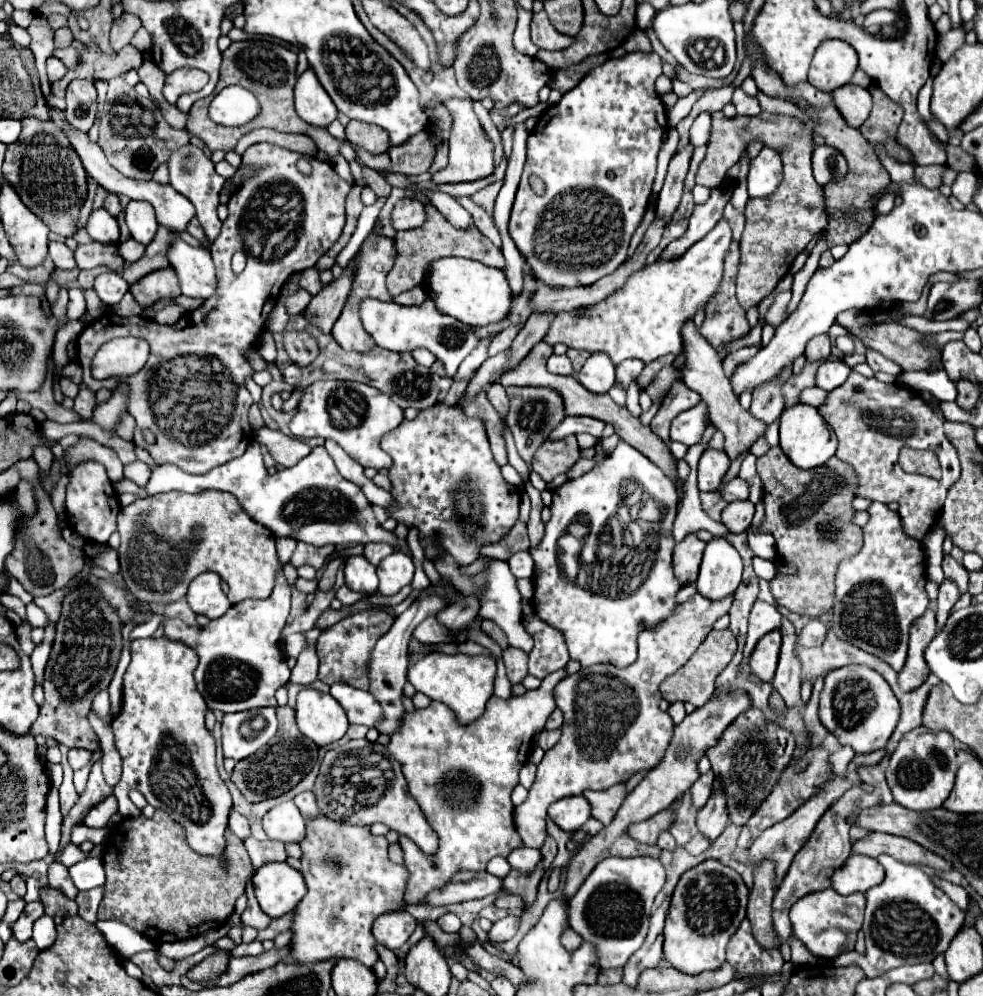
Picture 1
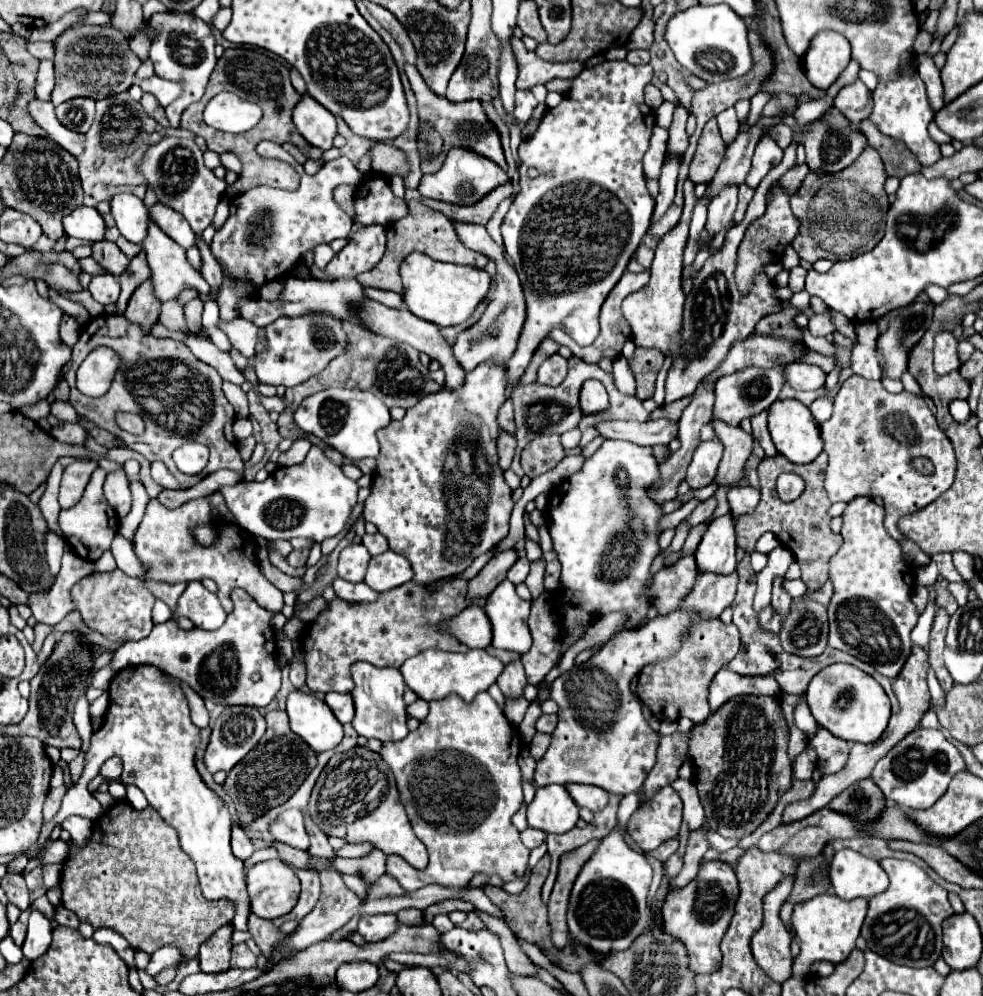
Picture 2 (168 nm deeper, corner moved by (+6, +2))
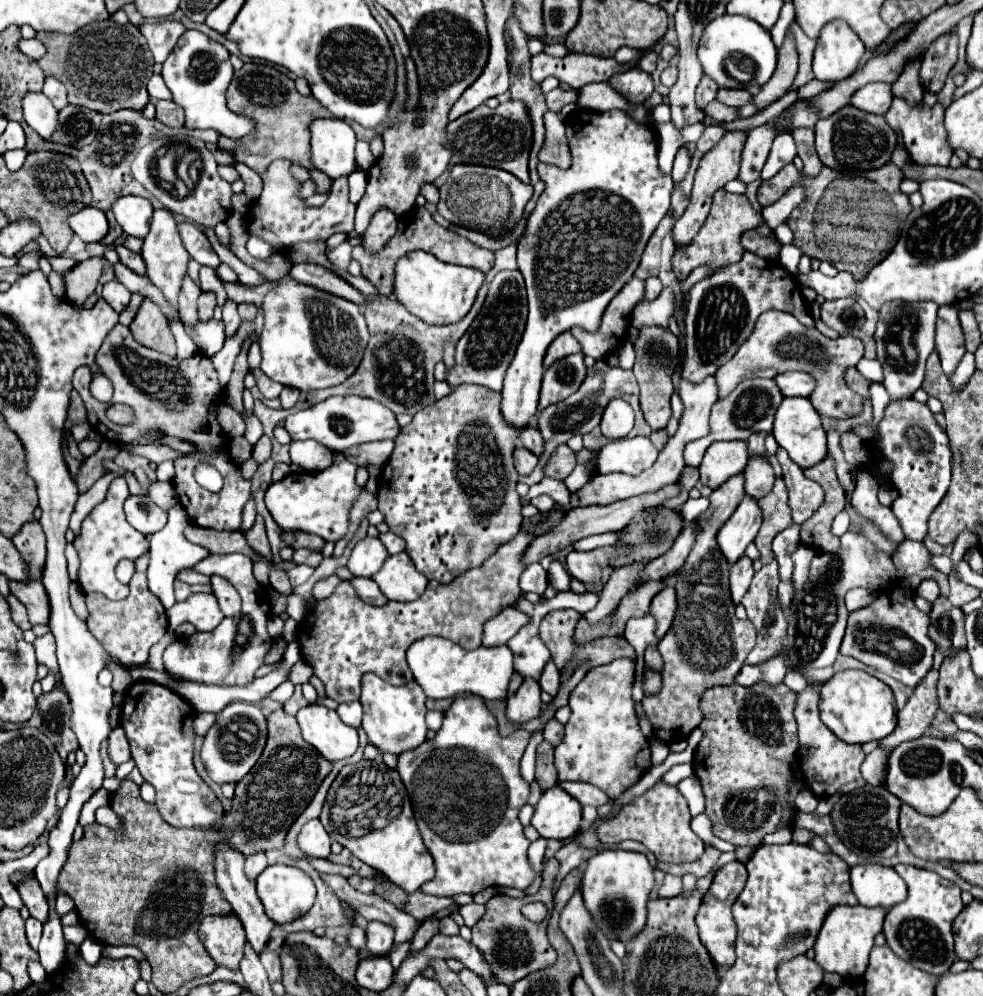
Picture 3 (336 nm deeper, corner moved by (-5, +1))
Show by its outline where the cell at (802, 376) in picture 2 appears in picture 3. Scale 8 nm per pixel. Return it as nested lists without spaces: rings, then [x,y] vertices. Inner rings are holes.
[[[783,372],[773,380],[779,384],[783,396],[809,396],[815,388],[815,380],[805,372]]]

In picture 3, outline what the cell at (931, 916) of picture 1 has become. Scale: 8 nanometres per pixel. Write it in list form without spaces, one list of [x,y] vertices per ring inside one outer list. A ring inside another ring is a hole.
[[[897,864],[895,870],[907,882],[909,898],[893,906],[885,916],[883,934],[887,938],[887,946],[915,968],[931,972],[935,976],[943,976],[945,972],[949,972],[955,960],[951,924],[963,910],[961,888],[931,870],[921,870],[907,864]]]

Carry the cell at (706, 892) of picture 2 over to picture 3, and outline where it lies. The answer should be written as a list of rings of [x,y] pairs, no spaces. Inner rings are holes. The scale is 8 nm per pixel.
[[[729,862],[723,868],[719,868],[715,872],[713,884],[709,888],[709,892],[705,894],[705,898],[701,900],[701,908],[697,914],[697,926],[699,926],[699,936],[703,946],[709,950],[713,962],[721,968],[731,968],[735,962],[735,938],[737,938],[737,926],[733,922],[733,914],[731,914],[731,904],[737,900],[737,896],[741,894],[743,886],[747,880],[747,870],[745,864],[741,862]]]

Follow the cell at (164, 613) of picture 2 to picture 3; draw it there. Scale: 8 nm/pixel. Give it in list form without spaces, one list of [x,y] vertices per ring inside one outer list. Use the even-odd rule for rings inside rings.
[[[175,504],[171,510],[169,510],[169,522],[163,530],[155,532],[151,538],[149,538],[149,544],[151,544],[151,550],[149,550],[149,564],[147,564],[147,580],[149,580],[149,588],[151,592],[161,600],[161,604],[165,606],[165,610],[169,610],[173,604],[175,604],[175,596],[173,596],[173,582],[175,582],[175,576],[179,570],[185,570],[185,568],[191,568],[191,564],[197,564],[199,560],[205,560],[207,556],[211,556],[211,552],[203,546],[197,546],[197,544],[191,544],[189,540],[185,540],[183,536],[183,530],[189,526],[189,518],[187,518],[187,512],[181,504]]]

